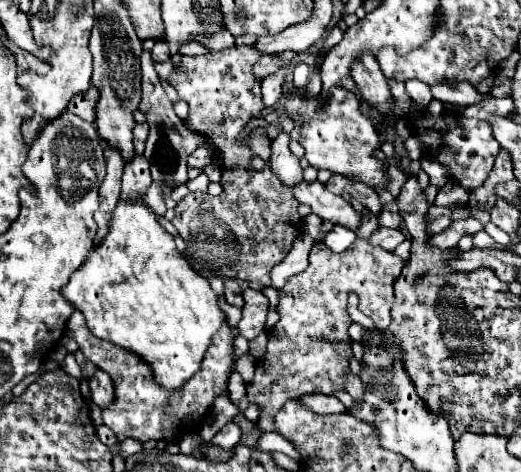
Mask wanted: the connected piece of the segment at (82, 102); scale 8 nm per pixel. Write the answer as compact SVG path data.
M90 88L86 94L78 94L68 110L74 112L76 116L80 116L82 120L88 120L88 122L94 122L94 104L98 104L98 90L96 90L96 98L94 98L94 88Z

